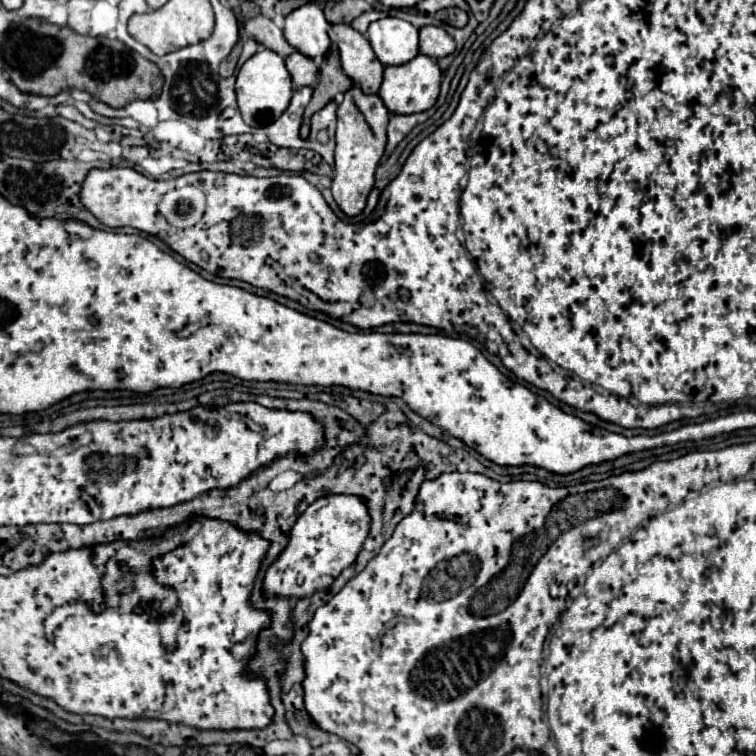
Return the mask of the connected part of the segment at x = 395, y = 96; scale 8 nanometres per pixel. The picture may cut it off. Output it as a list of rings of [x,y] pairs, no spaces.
[[[419,54],[407,64],[385,68],[379,96],[393,114],[415,114],[429,110],[435,104],[439,96],[439,84],[441,84],[441,70],[437,66],[437,60]]]

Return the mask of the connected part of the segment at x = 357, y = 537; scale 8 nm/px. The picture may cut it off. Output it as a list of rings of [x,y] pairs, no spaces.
[[[329,494],[317,498],[299,516],[291,530],[289,546],[267,570],[263,584],[265,594],[305,598],[331,586],[341,570],[355,562],[365,538],[369,536],[369,524],[371,516],[363,498],[351,494]]]

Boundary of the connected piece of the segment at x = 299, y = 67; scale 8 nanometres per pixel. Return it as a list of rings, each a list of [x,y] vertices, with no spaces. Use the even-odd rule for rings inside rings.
[[[295,52],[289,58],[285,58],[285,64],[295,86],[315,86],[319,68],[311,58],[303,56],[301,52]]]

